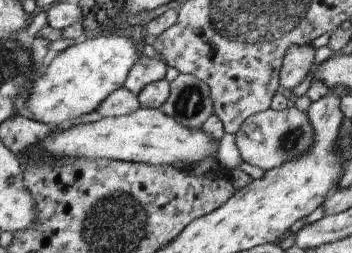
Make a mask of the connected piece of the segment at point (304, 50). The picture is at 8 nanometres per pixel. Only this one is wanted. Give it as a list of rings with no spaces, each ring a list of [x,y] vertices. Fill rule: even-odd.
[[[312,44],[290,46],[278,73],[279,84],[290,90],[296,88],[312,70],[314,51]]]

